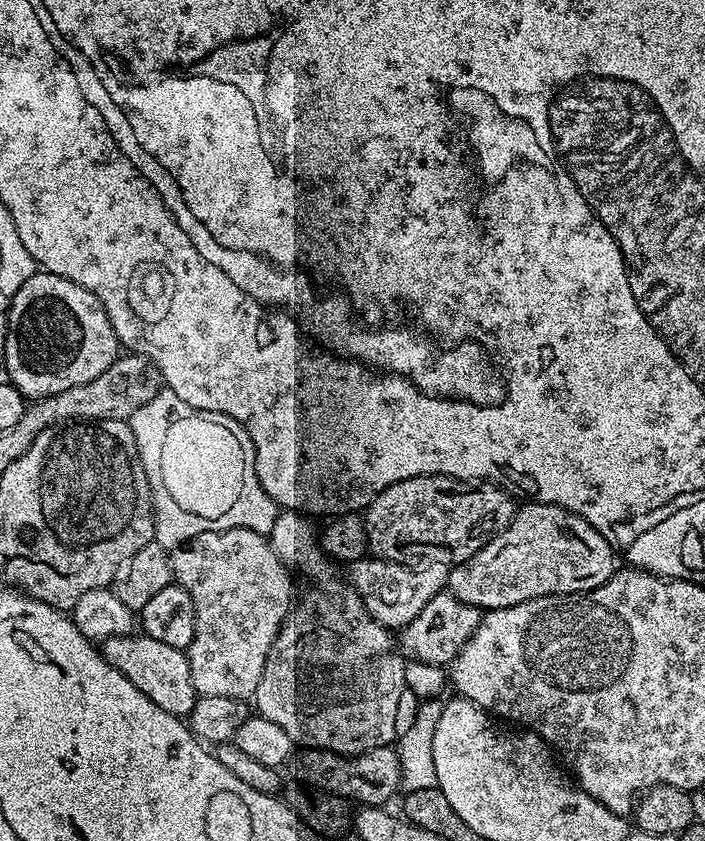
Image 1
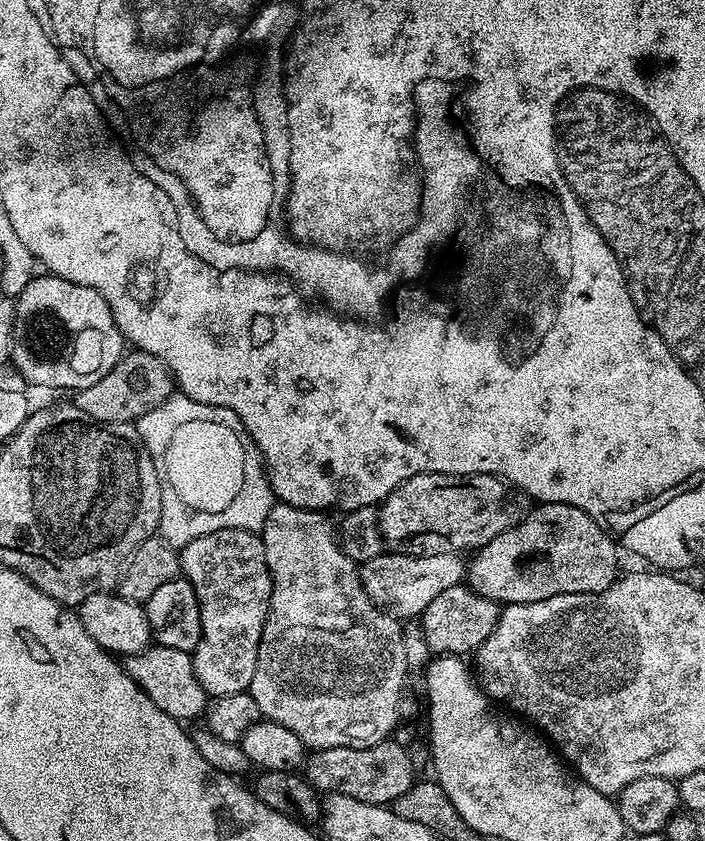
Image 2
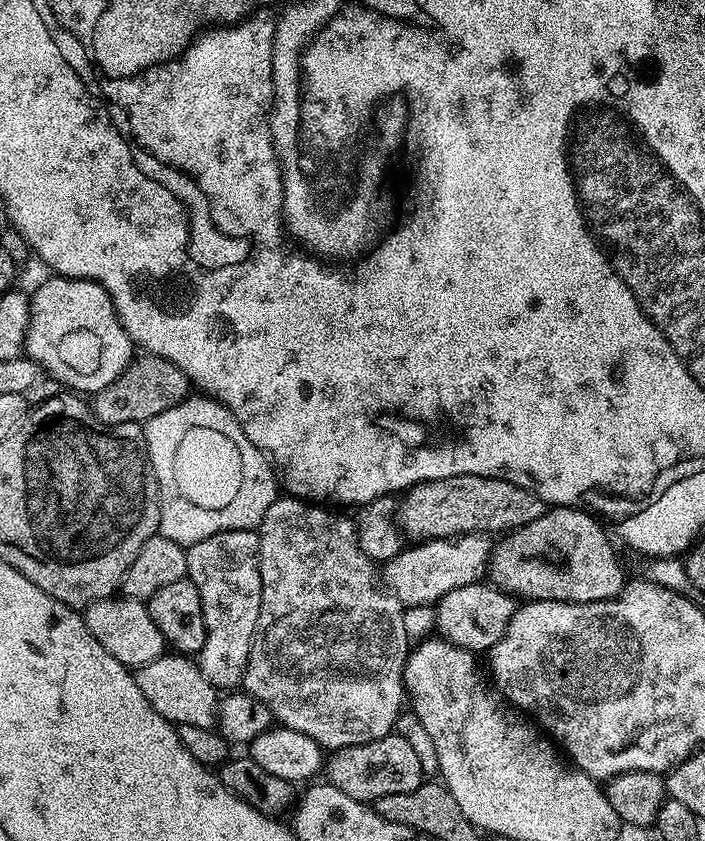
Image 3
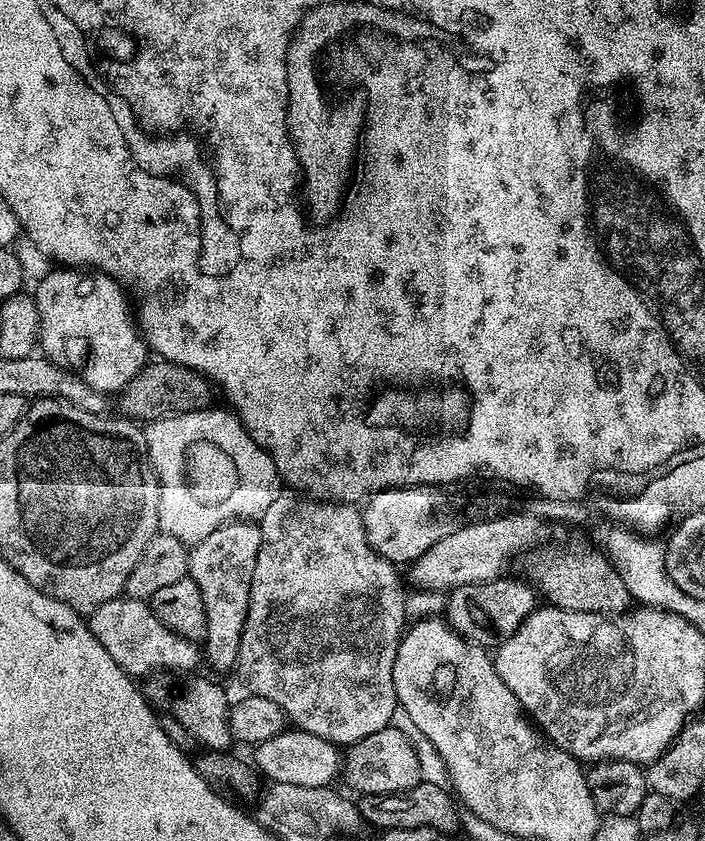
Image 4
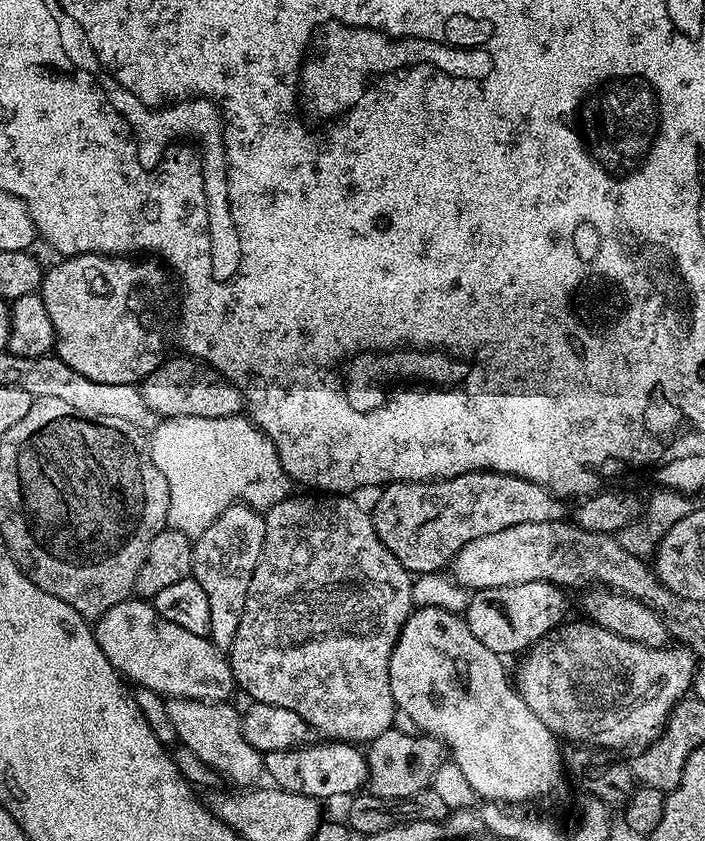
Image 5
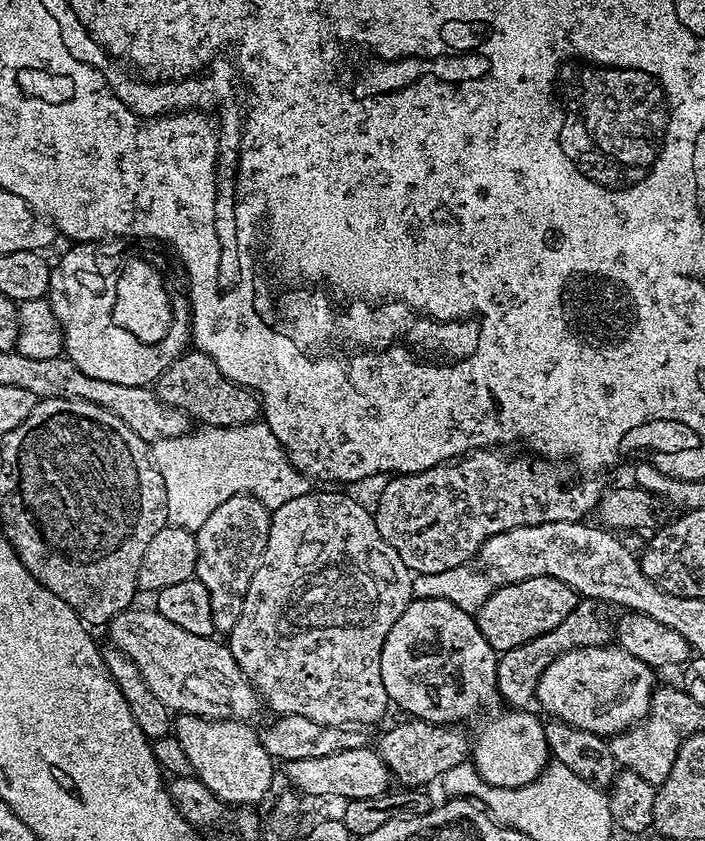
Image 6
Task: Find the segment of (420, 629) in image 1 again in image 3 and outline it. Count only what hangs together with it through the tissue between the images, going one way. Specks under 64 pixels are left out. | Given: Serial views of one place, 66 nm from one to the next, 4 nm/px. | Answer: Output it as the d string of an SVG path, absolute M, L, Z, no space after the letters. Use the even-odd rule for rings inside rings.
M477 582L470 586L458 586L436 601L436 632L439 639L449 640L454 646L470 653L487 653L506 634L516 614L517 601L508 592L495 588L490 582Z

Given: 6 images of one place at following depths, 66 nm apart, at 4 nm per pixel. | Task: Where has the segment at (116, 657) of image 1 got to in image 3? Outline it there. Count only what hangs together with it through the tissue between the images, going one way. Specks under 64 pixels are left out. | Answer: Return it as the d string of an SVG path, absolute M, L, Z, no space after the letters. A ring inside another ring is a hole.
M165 654L154 658L154 662L135 669L138 690L146 694L146 702L162 714L173 726L202 726L216 728L218 689L202 674L199 663L184 654Z

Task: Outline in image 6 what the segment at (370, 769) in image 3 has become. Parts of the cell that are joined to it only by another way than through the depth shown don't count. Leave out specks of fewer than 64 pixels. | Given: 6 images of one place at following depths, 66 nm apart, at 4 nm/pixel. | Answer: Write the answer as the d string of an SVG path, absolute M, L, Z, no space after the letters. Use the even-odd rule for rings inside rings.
M404 718L401 724L393 726L389 732L380 736L378 751L382 762L388 767L391 779L397 785L407 786L416 790L428 786L431 782L439 781L446 770L458 766L470 756L470 736L463 732L463 727L450 724L431 724L425 720Z

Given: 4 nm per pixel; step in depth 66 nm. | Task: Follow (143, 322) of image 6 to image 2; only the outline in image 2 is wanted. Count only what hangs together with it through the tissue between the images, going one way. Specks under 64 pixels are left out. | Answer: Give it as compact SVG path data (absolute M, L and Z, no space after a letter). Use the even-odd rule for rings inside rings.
M37 274L28 283L26 290L22 290L22 294L15 297L14 303L16 305L16 325L14 326L14 346L12 347L10 364L15 371L20 373L21 381L27 382L29 380L30 383L37 384L40 388L72 388L71 390L79 390L86 386L94 386L94 382L98 382L98 378L102 378L106 374L110 374L110 370L114 370L114 366L126 351L125 338L114 322L114 314L106 302L106 298L102 298L102 294L98 294L98 290L94 290L90 286L78 286L78 282L66 282L60 276Z

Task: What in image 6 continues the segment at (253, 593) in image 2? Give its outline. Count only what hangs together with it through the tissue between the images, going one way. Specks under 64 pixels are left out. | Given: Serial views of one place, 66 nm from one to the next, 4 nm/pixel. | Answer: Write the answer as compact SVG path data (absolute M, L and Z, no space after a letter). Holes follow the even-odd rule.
M243 492L226 498L226 502L222 502L195 533L198 546L195 579L200 580L202 586L206 586L206 594L210 594L210 614L214 614L217 633L232 632L234 622L238 622L242 614L242 602L246 590L250 590L250 578L254 578L254 570L258 570L258 562L266 550L271 521L271 511L262 506L258 498Z

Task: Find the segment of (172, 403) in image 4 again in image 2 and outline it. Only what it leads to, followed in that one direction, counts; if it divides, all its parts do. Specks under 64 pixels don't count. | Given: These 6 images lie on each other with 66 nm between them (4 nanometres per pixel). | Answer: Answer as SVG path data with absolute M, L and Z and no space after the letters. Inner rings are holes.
M139 350L125 351L120 361L94 386L86 386L75 393L74 403L82 414L103 424L131 424L141 420L154 406L162 406L174 394L172 372L154 354Z

